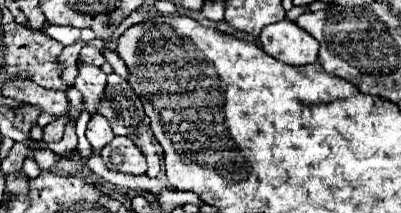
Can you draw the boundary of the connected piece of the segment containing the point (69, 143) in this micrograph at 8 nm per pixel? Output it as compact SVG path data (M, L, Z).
M74 124L72 126L66 126L64 130L64 136L60 142L46 143L40 141L39 145L41 148L50 149L52 152L58 152L58 154L68 154L72 150L76 150L76 132L74 132Z

